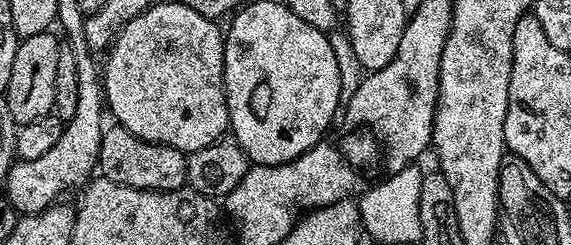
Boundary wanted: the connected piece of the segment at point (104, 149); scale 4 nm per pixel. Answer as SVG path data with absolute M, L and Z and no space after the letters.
M113 124L101 138L97 164L104 177L119 184L127 184L140 190L180 190L188 183L189 159L182 150L163 144L155 144L127 132L127 128Z

